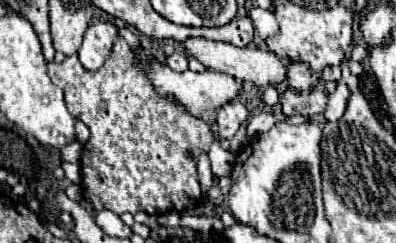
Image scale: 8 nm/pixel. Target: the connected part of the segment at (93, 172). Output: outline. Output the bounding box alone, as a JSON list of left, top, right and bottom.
[48,36,214,216]

